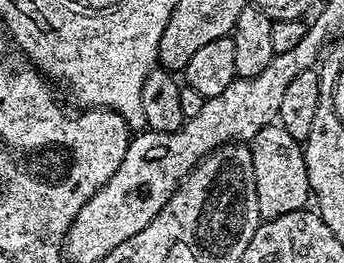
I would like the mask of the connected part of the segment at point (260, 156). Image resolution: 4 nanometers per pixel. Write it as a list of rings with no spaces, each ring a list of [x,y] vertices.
[[[279,122],[263,126],[249,144],[251,162],[255,166],[255,198],[259,198],[259,214],[262,221],[282,218],[292,211],[304,209],[310,203],[311,193],[304,166],[302,141],[291,138]]]

